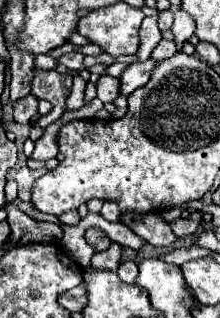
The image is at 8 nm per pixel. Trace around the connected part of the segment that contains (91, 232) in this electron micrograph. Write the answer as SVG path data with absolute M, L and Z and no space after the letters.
M88 228L86 230L86 242L96 250L96 252L102 252L110 246L110 238L100 230L100 228Z

